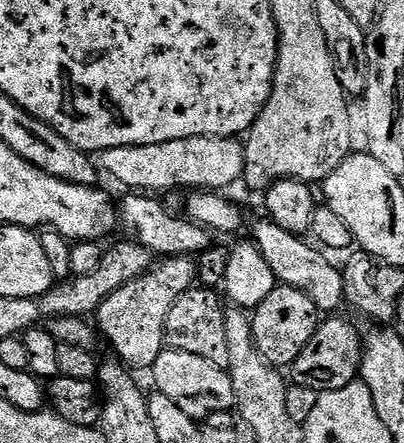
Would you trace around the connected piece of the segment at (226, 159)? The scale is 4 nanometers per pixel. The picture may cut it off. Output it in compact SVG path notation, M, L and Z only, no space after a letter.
M194 137L169 143L113 147L98 154L97 161L102 172L120 181L127 191L175 189L178 185L184 185L187 191L227 191L234 181L242 178L245 167L243 141L233 137Z

